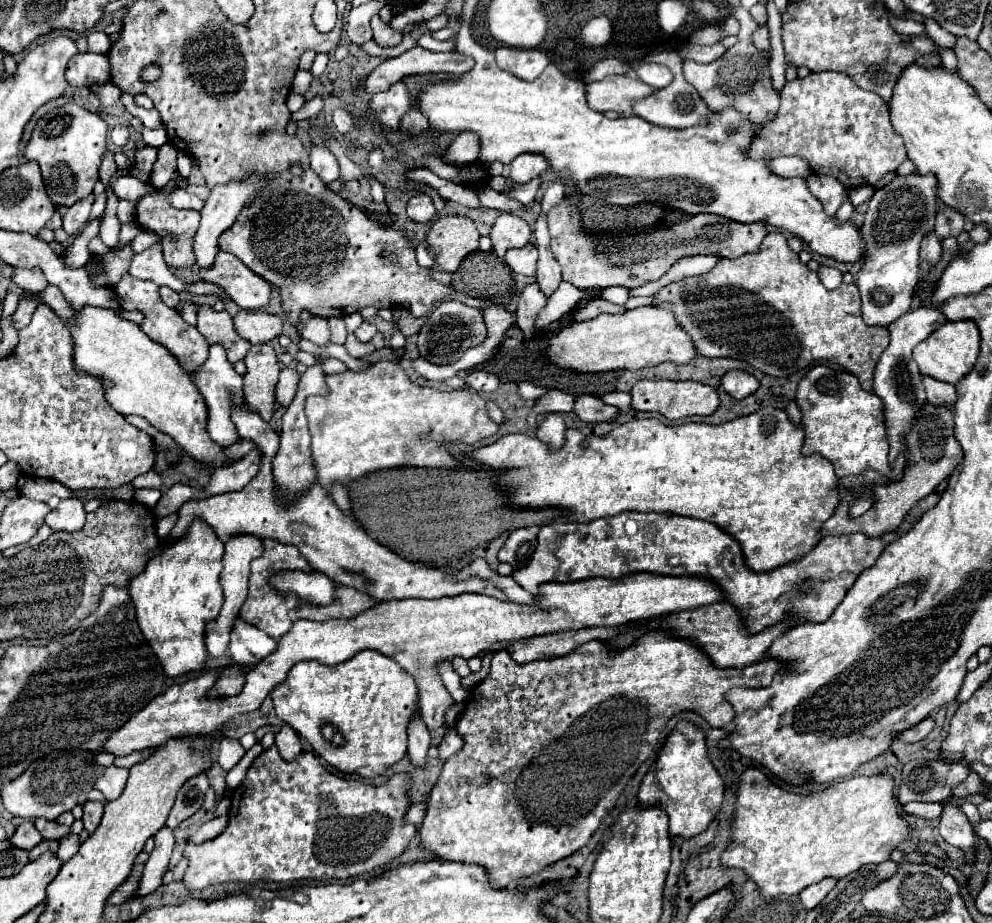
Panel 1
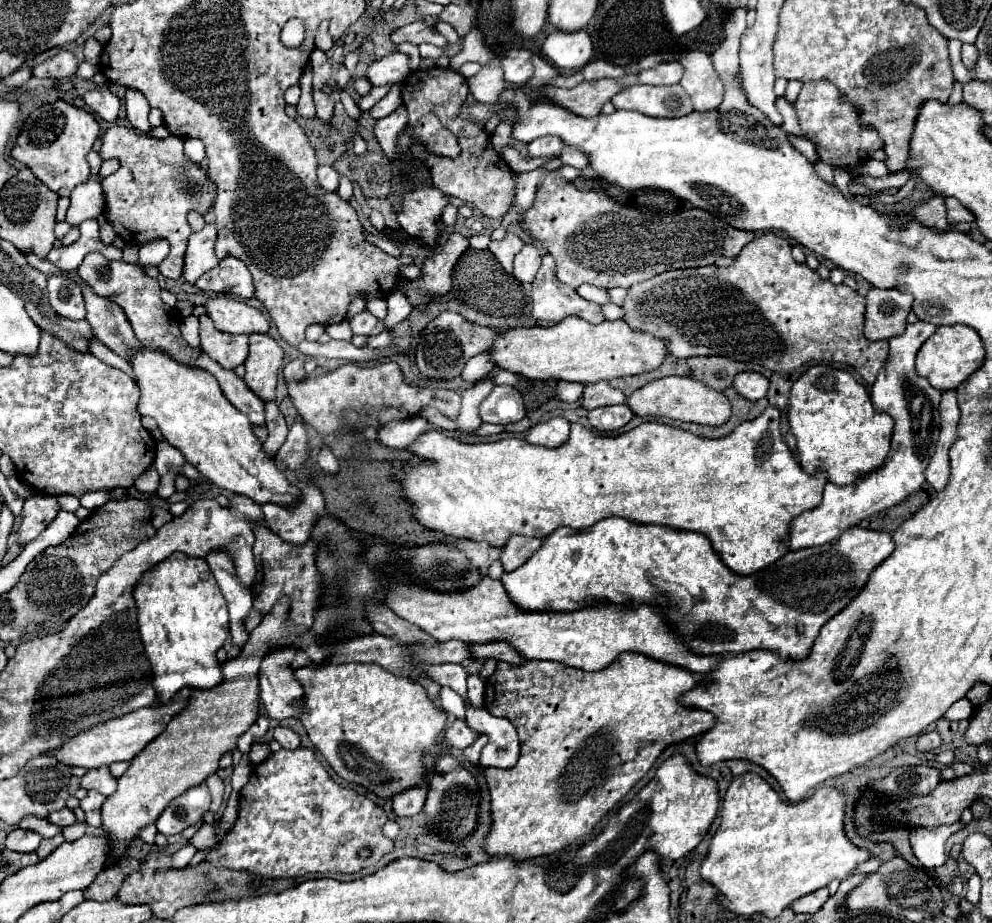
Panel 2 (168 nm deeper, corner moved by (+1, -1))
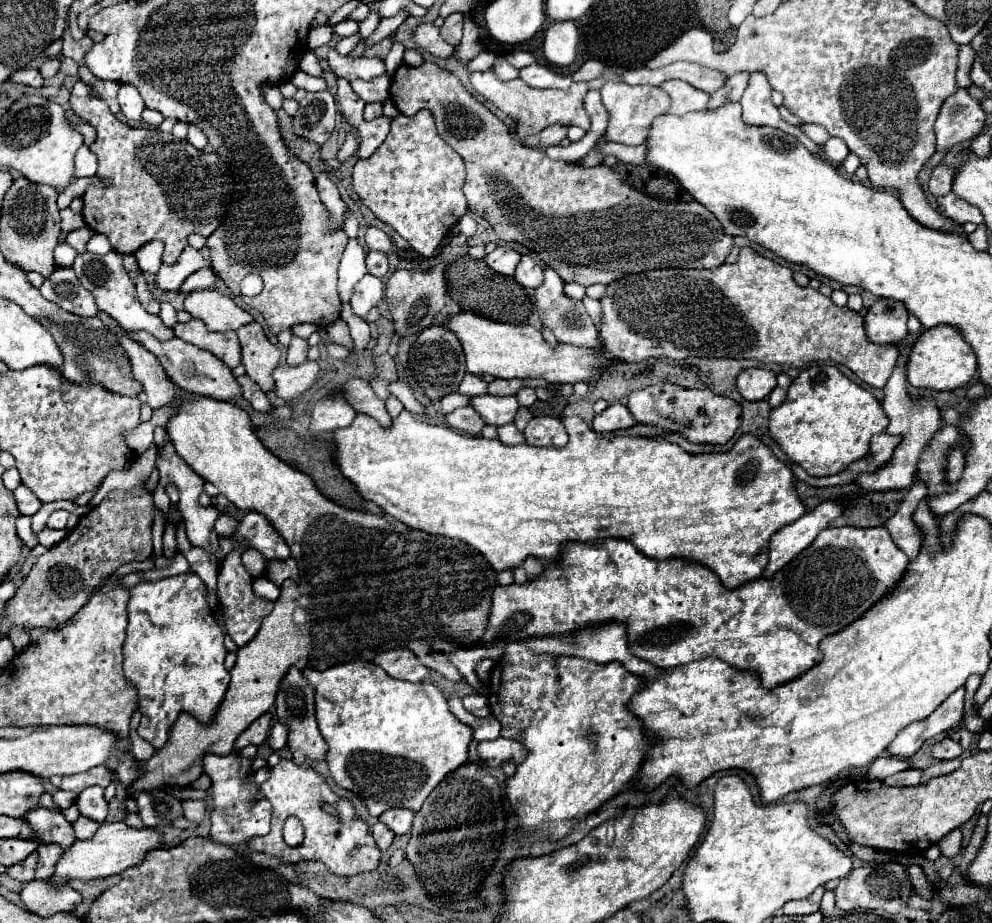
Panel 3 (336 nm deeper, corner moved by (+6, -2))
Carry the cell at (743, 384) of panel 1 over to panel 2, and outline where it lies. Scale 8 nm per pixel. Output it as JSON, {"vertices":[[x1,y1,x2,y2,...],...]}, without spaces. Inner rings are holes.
{"vertices":[[743,371,743,373,737,373,735,375,735,381,733,381,733,389,749,399,749,401,759,401,767,395,769,391,769,381,767,377,763,377,761,373,755,373,755,371]]}

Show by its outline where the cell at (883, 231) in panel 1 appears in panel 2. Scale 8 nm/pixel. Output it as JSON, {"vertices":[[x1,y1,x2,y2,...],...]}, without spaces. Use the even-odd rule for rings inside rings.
{"vertices":[[871,287,867,293,865,337,871,341,891,339,905,331,905,319,911,311,913,297,897,289]]}

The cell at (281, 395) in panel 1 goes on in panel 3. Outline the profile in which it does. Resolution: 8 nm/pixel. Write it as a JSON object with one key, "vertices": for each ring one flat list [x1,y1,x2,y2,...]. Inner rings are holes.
{"vertices":[[294,336,290,346,288,346,288,356,286,356,286,362,296,366,296,364,302,364,306,360,306,354,308,354,308,342,304,338,298,338]]}

